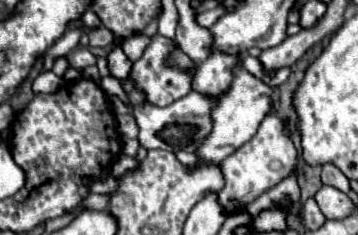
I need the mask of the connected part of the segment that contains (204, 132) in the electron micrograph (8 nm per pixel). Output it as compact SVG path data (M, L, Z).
M191 91L183 99L177 99L175 103L171 103L169 107L163 107L163 109L153 107L151 103L137 105L133 109L133 115L139 125L139 137L137 137L139 143L147 149L165 149L171 153L177 153L177 151L195 153L201 147L201 143L211 135L211 129L213 129L211 111L215 109L219 99L221 99L221 95L211 97L211 95Z

